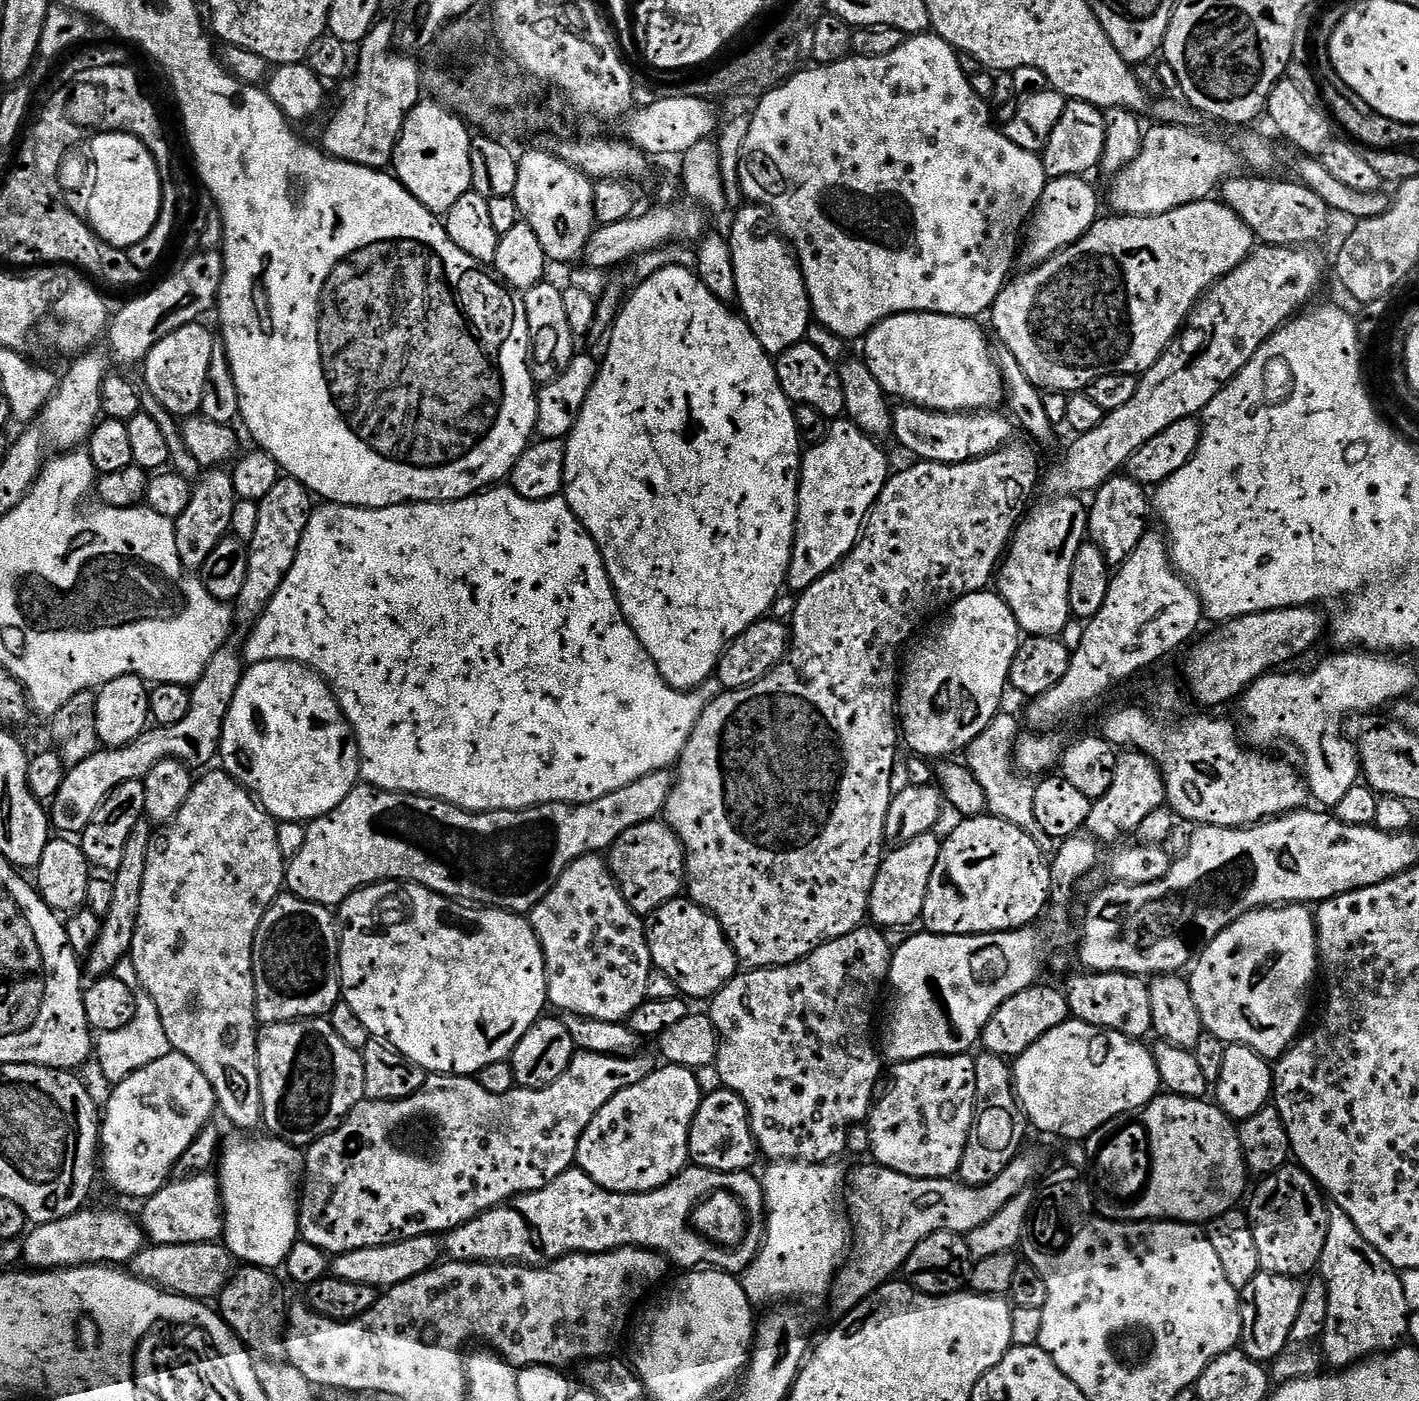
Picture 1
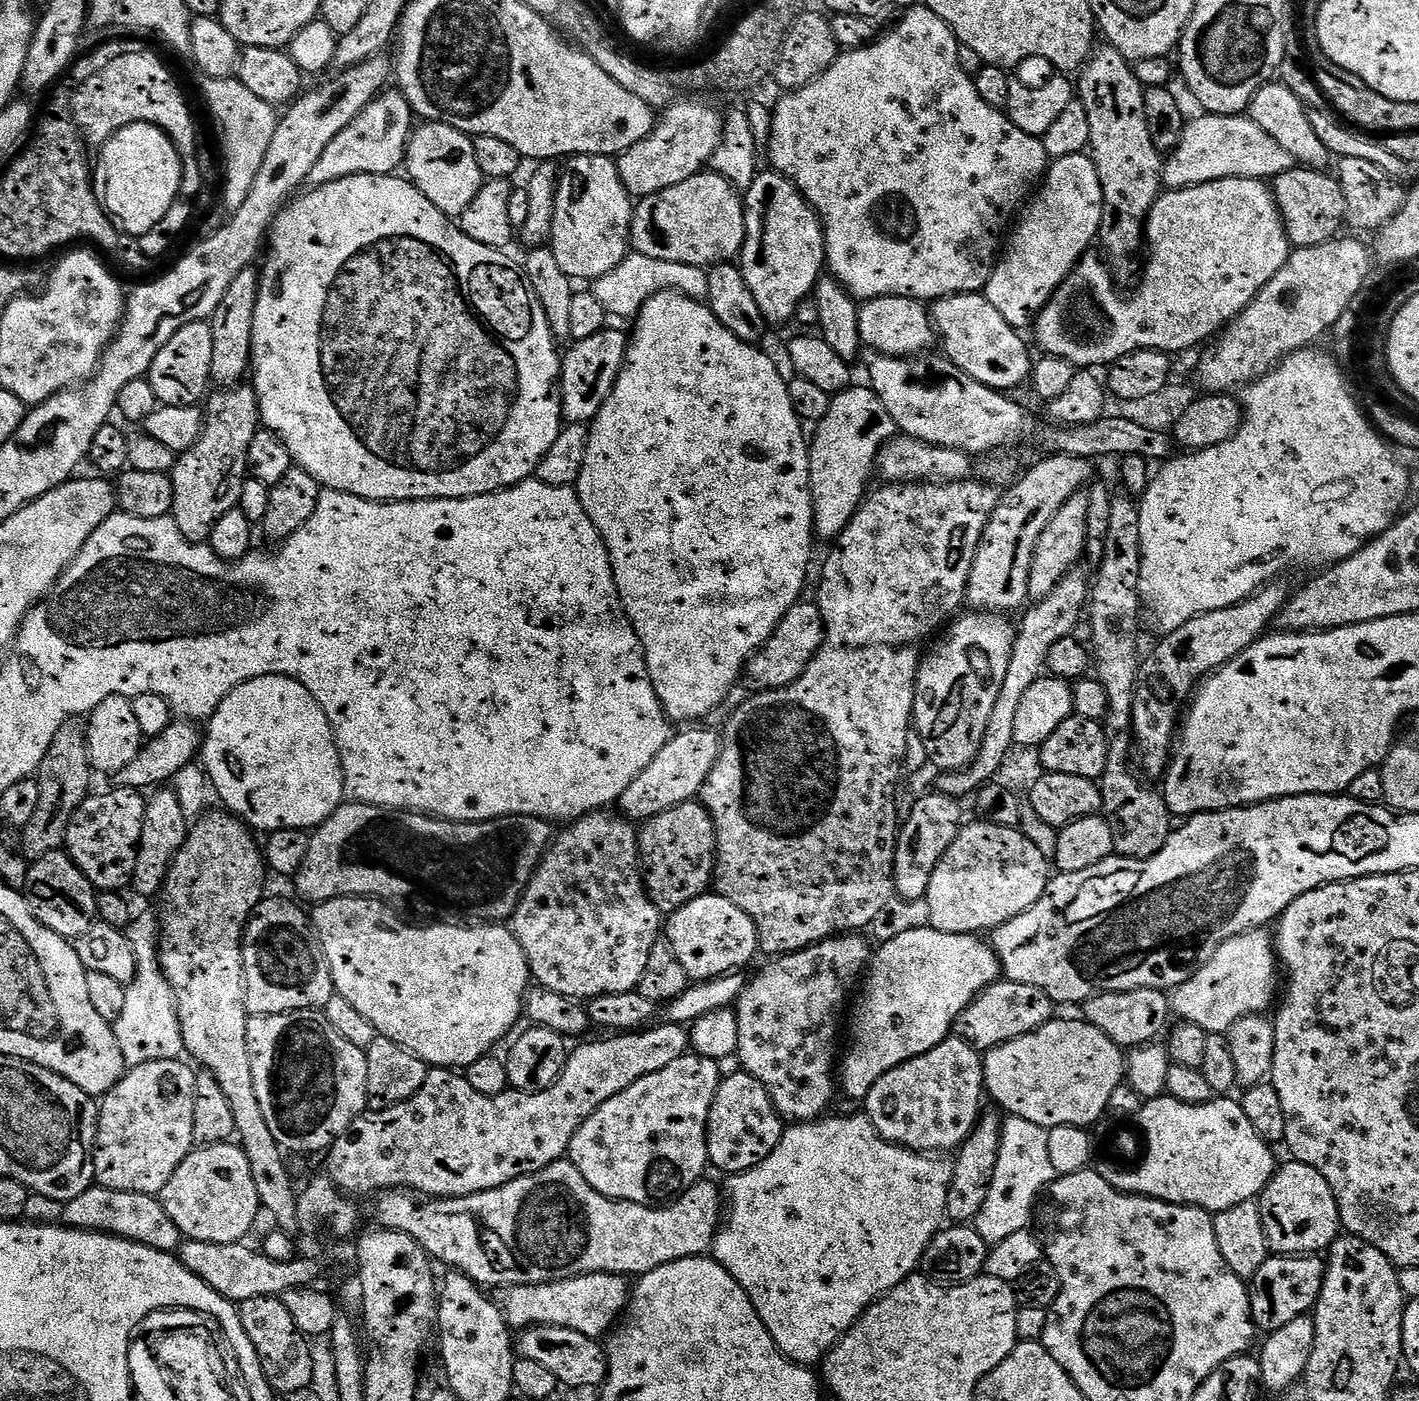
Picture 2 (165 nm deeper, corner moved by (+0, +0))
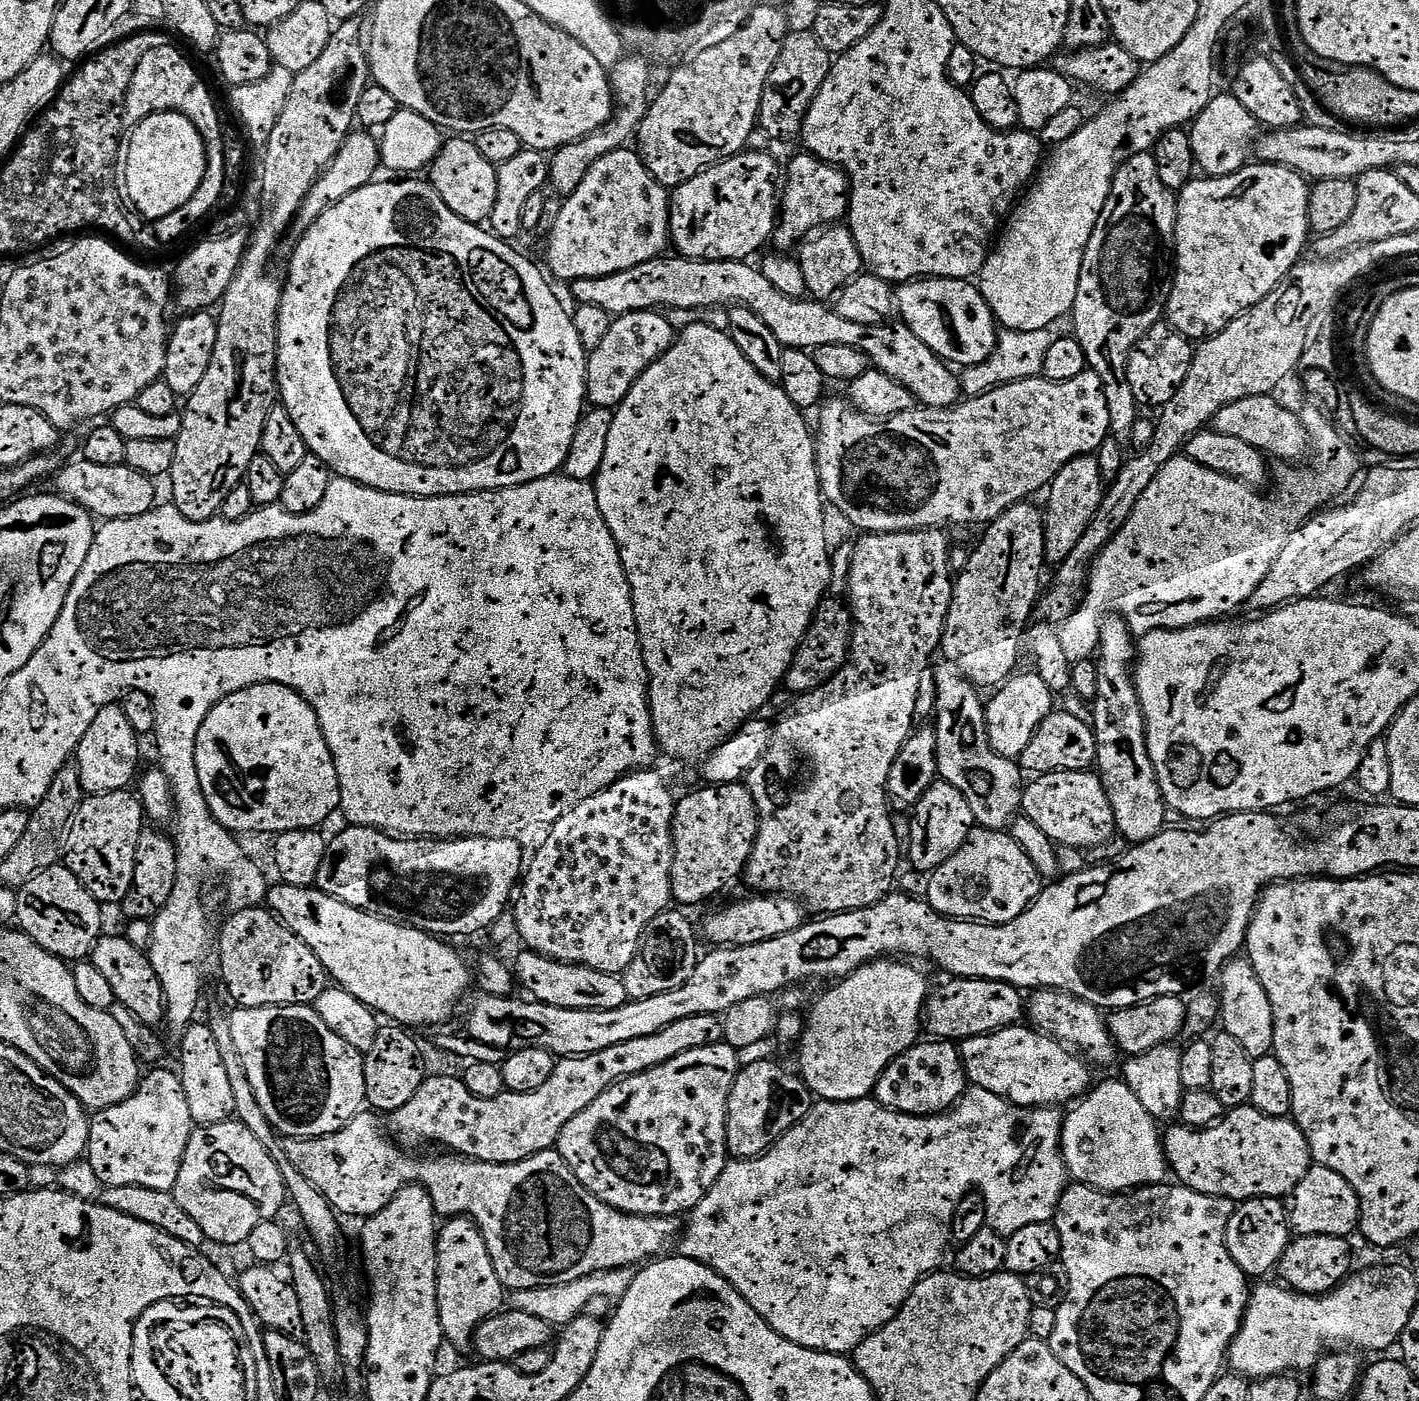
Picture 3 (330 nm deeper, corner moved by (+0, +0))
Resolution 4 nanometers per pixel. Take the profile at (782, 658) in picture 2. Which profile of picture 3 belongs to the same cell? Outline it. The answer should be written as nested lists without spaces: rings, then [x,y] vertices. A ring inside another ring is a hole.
[[[825,598],[820,601],[820,607],[816,609],[812,617],[812,625],[804,636],[800,649],[792,659],[792,665],[788,667],[788,673],[784,675],[784,684],[795,694],[812,692],[827,684],[837,672],[845,667],[842,658],[850,658],[850,649],[846,646],[846,640],[852,640],[854,635],[854,621],[851,607],[840,600]]]

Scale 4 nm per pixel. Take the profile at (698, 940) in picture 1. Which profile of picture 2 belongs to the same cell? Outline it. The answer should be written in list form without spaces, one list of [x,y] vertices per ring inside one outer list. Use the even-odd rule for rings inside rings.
[[[705,894],[686,902],[678,911],[667,917],[662,928],[663,935],[668,945],[674,950],[674,958],[682,962],[682,970],[686,970],[689,981],[699,982],[701,980],[716,980],[719,976],[731,976],[739,973],[760,952],[760,939],[754,918],[746,914],[730,898],[722,898],[719,894]]]

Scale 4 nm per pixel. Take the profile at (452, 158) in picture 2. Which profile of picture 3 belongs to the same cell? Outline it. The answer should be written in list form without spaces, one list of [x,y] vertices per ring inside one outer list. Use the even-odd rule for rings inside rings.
[[[448,138],[444,141],[436,161],[430,166],[430,183],[436,192],[462,218],[471,224],[483,225],[489,219],[494,210],[494,202],[498,194],[498,182],[496,181],[497,165],[491,164],[468,138]]]

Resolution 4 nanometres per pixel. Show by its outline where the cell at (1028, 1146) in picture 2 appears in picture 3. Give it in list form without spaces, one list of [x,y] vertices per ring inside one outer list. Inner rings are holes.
[[[975,1086],[965,1091],[959,1104],[951,1111],[939,1116],[911,1116],[905,1112],[896,1112],[892,1108],[884,1107],[875,1098],[851,1100],[841,1104],[817,1103],[801,1124],[795,1124],[763,1156],[732,1158],[725,1163],[718,1182],[714,1182],[707,1189],[704,1201],[691,1209],[692,1221],[685,1232],[683,1229],[678,1240],[679,1255],[696,1260],[699,1264],[714,1269],[722,1278],[726,1278],[726,1282],[730,1282],[734,1290],[738,1290],[738,1294],[742,1294],[742,1298],[746,1298],[750,1307],[782,1338],[819,1352],[855,1353],[863,1340],[895,1320],[918,1281],[931,1276],[943,1265],[940,1263],[944,1260],[944,1251],[947,1250],[948,1244],[950,1245],[952,1220],[956,1217],[960,1203],[973,1190],[979,1193],[984,1201],[987,1214],[985,1227],[994,1230],[1004,1239],[1022,1230],[1022,1226],[1046,1224],[1055,1217],[1056,1207],[1060,1205],[1062,1194],[1070,1183],[1068,1167],[1064,1164],[1064,1153],[1060,1151],[1062,1116],[1056,1111],[1052,1106],[1023,1108],[1021,1104],[1014,1104],[1005,1096]]]

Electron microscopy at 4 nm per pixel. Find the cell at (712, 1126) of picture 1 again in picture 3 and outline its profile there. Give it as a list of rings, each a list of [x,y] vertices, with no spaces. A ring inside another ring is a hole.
[[[775,1059],[756,1060],[753,1064],[745,1063],[742,1071],[732,1083],[732,1099],[728,1102],[728,1150],[733,1157],[763,1156],[781,1136],[786,1135],[795,1124],[801,1124],[812,1111],[814,1107],[812,1091],[807,1088],[807,1090],[776,1092],[774,1078],[778,1078],[778,1076],[782,1076],[782,1070],[778,1070],[778,1062]]]

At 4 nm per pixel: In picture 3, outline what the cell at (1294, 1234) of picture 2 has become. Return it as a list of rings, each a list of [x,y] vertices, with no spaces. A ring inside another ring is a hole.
[[[1316,1164],[1309,1168],[1306,1178],[1302,1178],[1302,1182],[1298,1182],[1298,1186],[1294,1186],[1294,1190],[1286,1200],[1286,1211],[1288,1214],[1288,1227],[1296,1236],[1343,1236],[1348,1238],[1351,1237],[1351,1232],[1355,1233],[1360,1227],[1360,1199],[1358,1198],[1358,1194],[1355,1190],[1350,1190],[1350,1186],[1346,1186],[1346,1178],[1342,1178],[1342,1174],[1338,1174],[1321,1164]]]

